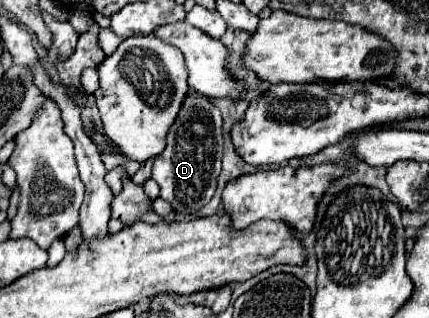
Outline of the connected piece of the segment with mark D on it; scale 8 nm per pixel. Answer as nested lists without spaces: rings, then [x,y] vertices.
[[[186,95],[180,113],[166,137],[166,149],[154,157],[152,179],[160,185],[160,197],[172,203],[174,213],[194,213],[204,207],[216,189],[216,179],[220,175],[224,155],[222,137],[222,113],[220,109],[202,95]]]

